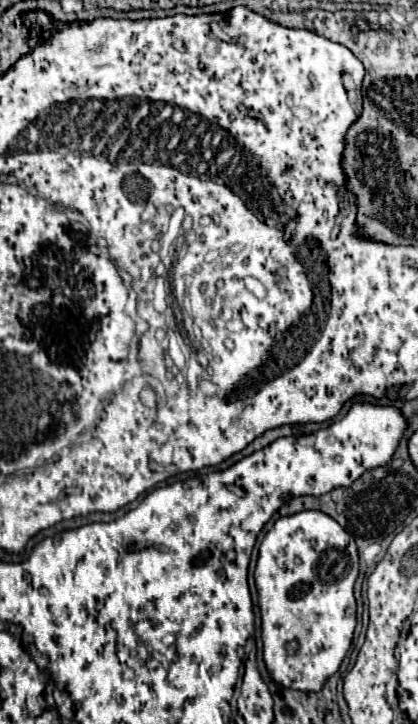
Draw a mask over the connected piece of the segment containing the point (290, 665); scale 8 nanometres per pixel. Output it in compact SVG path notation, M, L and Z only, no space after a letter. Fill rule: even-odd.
M301 511L275 521L273 529L261 541L259 559L255 569L255 583L259 593L261 611L261 639L263 639L263 659L269 677L283 689L299 689L307 693L321 691L323 683L339 671L343 657L351 647L357 622L356 599L353 585L359 573L357 545L353 537L323 511ZM289 639L301 643L301 655L285 651Z

